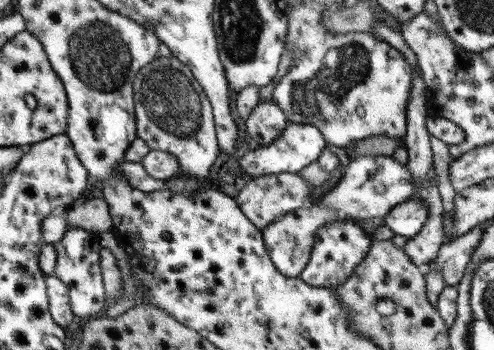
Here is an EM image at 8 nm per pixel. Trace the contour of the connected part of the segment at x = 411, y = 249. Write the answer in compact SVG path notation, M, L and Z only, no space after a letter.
M433 181L429 187L424 187L422 199L427 202L427 221L421 229L409 238L402 248L409 261L417 266L426 266L439 253L439 247L444 244L442 232L441 201L438 195L437 183Z

